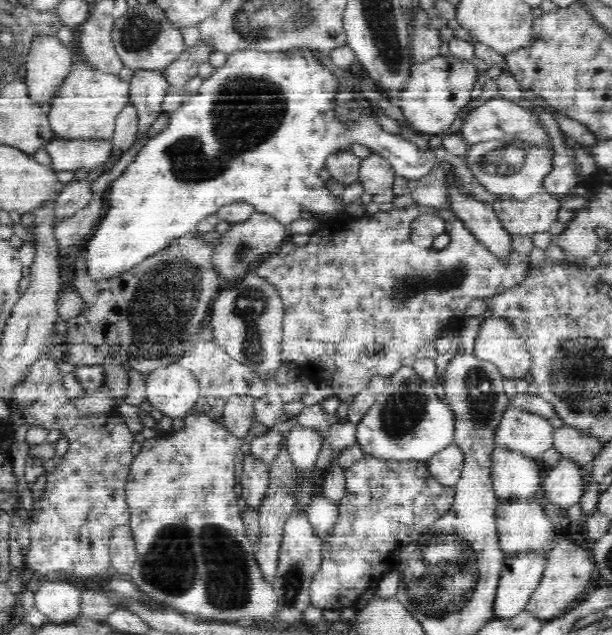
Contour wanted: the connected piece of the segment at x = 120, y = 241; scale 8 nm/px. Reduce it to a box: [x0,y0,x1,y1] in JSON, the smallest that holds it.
[88,47,434,275]

